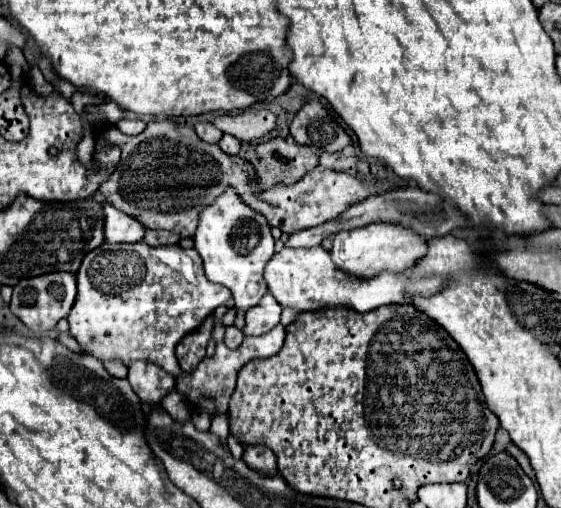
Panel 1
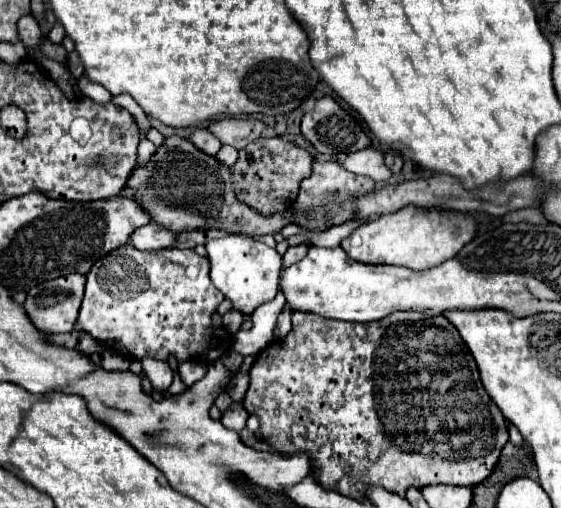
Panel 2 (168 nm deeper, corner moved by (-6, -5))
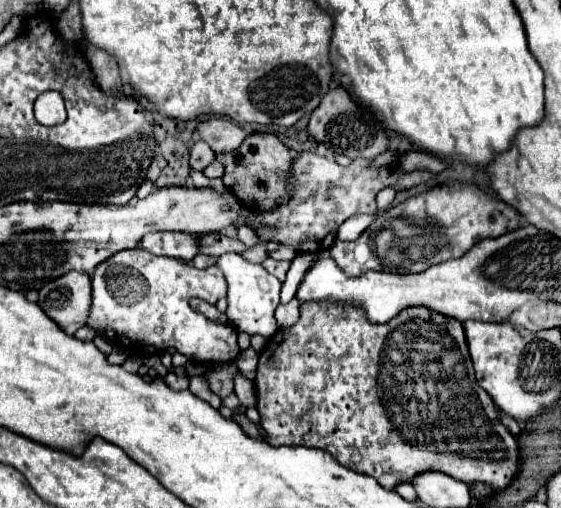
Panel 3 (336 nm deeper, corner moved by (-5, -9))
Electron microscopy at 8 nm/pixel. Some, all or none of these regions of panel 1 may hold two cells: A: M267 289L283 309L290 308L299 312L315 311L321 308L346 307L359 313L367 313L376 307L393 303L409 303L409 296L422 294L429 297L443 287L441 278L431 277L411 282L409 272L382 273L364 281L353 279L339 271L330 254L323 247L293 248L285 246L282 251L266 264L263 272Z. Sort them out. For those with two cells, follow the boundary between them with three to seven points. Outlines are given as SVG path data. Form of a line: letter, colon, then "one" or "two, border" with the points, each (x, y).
A: one

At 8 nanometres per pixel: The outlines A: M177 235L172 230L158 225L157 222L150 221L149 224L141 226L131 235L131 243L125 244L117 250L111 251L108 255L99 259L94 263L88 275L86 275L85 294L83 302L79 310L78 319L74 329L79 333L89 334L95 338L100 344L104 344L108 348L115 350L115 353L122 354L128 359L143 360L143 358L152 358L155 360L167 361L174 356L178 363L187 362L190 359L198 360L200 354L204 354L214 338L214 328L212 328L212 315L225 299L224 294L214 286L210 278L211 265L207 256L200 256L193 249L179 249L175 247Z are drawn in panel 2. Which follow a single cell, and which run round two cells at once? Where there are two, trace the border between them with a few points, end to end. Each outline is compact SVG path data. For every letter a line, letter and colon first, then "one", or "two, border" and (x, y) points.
A: two, border (130, 244), (144, 250), (174, 247)

